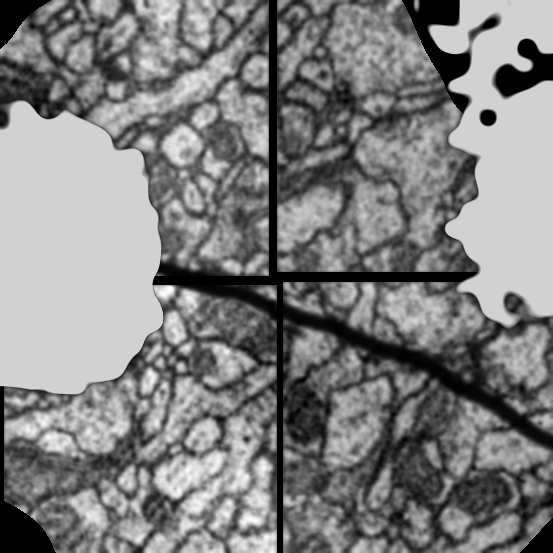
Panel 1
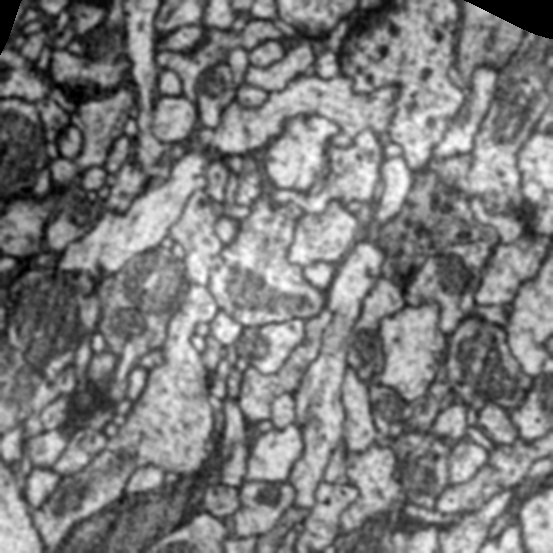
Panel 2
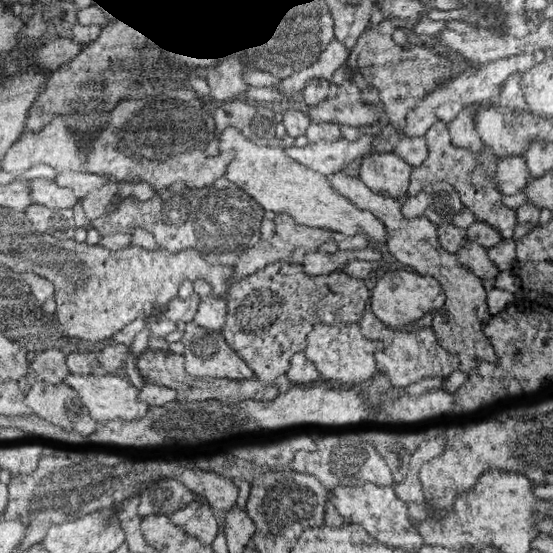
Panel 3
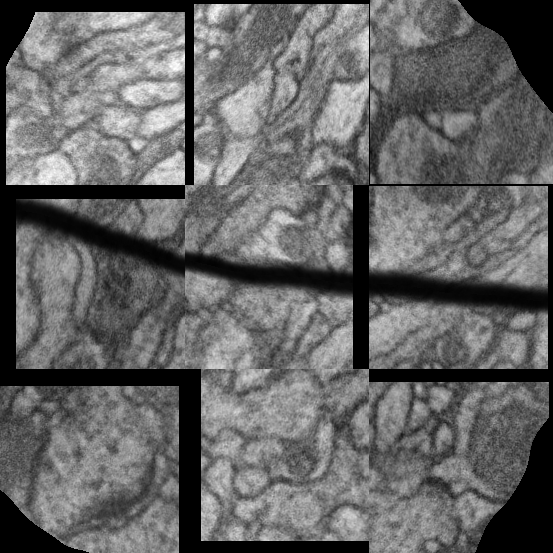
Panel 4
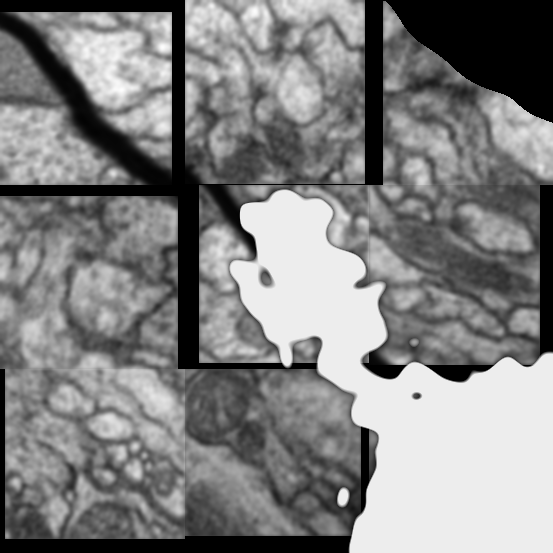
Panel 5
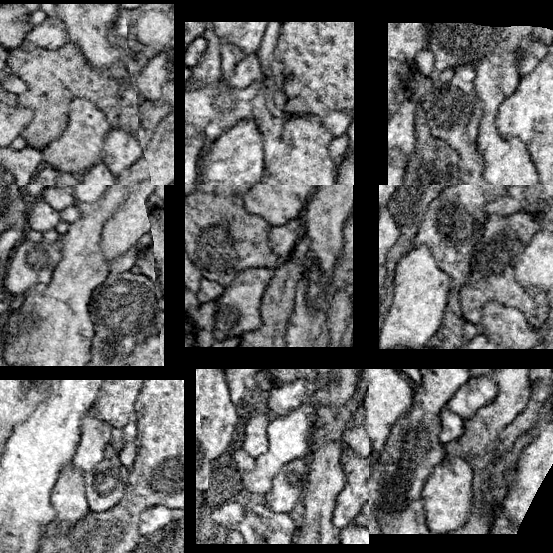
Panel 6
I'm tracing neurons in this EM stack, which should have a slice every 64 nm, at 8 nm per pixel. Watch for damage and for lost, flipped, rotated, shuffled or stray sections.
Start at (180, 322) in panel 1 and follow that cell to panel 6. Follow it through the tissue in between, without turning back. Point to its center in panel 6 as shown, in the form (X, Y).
(208, 291)

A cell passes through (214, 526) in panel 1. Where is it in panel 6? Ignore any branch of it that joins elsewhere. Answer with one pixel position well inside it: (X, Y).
(355, 436)

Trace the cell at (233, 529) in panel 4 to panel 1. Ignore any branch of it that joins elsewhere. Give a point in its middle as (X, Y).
(320, 72)

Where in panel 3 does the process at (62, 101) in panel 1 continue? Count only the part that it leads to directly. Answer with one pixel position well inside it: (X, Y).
(316, 91)

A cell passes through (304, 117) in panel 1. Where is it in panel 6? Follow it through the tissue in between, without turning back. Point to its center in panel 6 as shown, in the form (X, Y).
(193, 55)

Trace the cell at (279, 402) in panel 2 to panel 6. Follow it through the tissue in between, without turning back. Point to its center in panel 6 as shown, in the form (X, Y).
(284, 399)

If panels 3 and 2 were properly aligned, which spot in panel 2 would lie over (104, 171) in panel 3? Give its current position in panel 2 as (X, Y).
(58, 380)

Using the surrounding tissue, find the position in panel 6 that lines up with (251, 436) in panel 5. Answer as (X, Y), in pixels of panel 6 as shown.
(110, 351)

